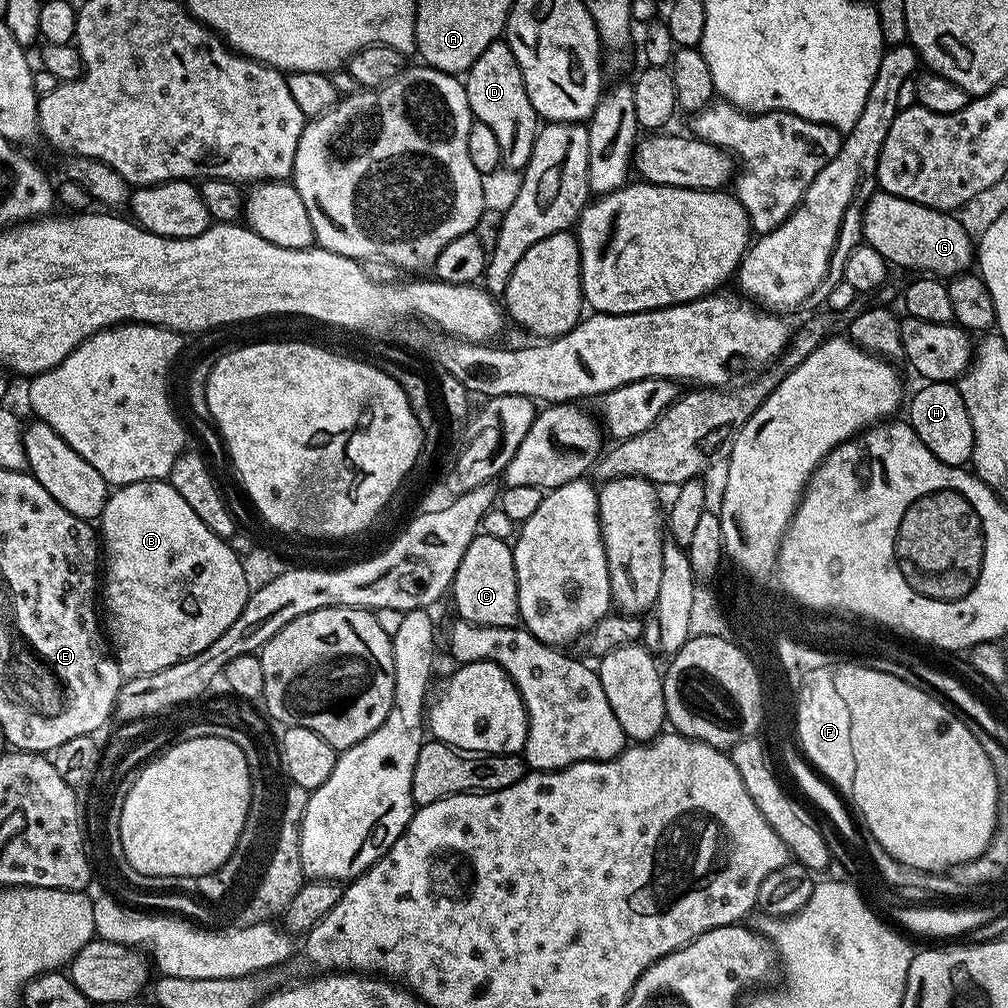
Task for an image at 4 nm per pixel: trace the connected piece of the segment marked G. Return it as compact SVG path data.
M883 190L871 196L868 205L864 207L862 236L871 248L882 254L889 265L920 268L916 270L924 274L935 274L940 278L965 273L974 260L972 236L959 224L955 215L915 204Z

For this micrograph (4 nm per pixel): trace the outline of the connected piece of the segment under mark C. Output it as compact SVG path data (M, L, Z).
M476 535L470 546L466 546L462 562L458 562L458 570L452 579L450 600L451 596L452 604L456 607L455 615L459 619L478 626L513 627L519 621L520 611L512 544L502 538Z

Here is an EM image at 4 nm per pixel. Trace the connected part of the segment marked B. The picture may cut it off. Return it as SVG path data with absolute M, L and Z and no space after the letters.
M143 480L119 485L109 495L106 506L102 510L98 521L98 532L102 537L103 555L104 552L108 555L108 569L105 572L103 569L102 572L102 612L104 615L102 624L106 629L107 639L110 641L110 651L120 668L121 677L131 678L154 674L158 670L166 670L166 666L174 666L206 650L206 646L210 646L210 642L218 639L230 626L230 622L234 622L234 618L242 614L242 606L246 606L250 593L243 568L240 565L241 557L234 552L225 537L215 536L210 526L206 526L206 522L202 522L202 518L198 518L198 514L190 510L190 505L182 499L182 494L178 494L178 490L174 490L174 486L168 480Z

